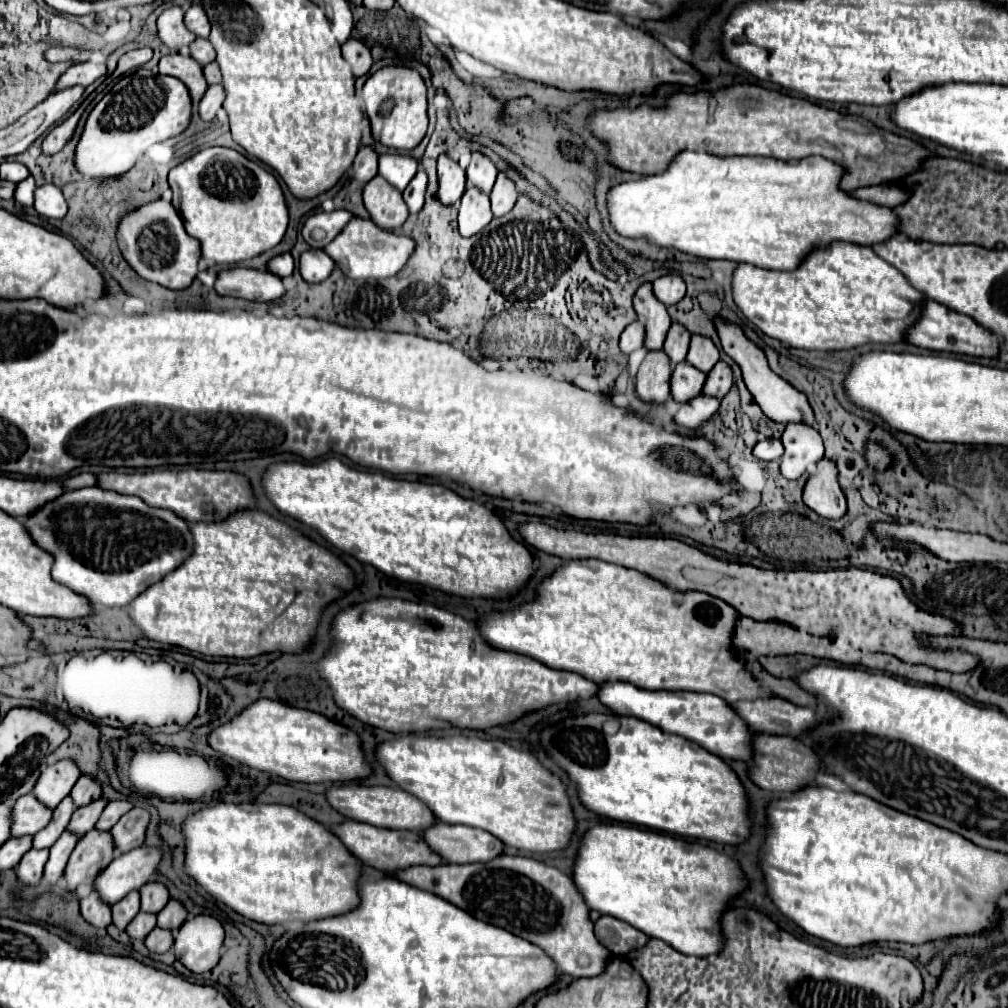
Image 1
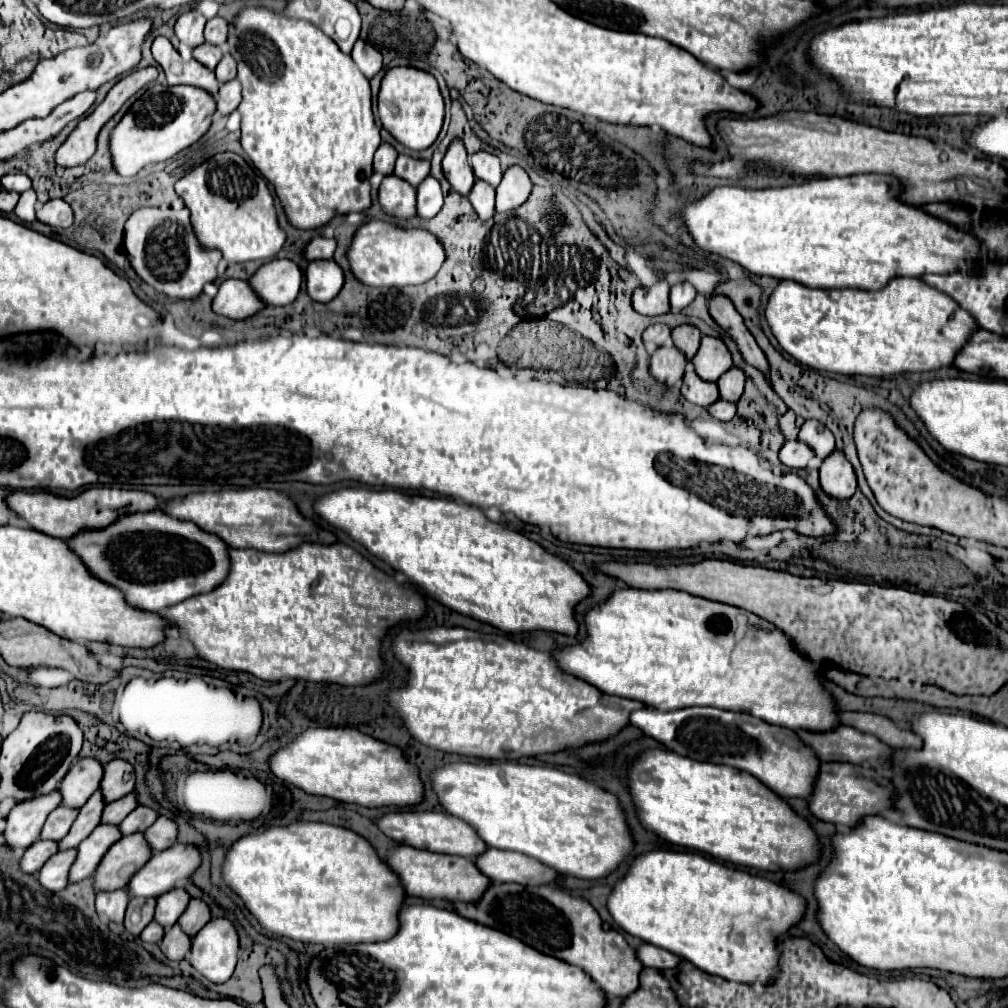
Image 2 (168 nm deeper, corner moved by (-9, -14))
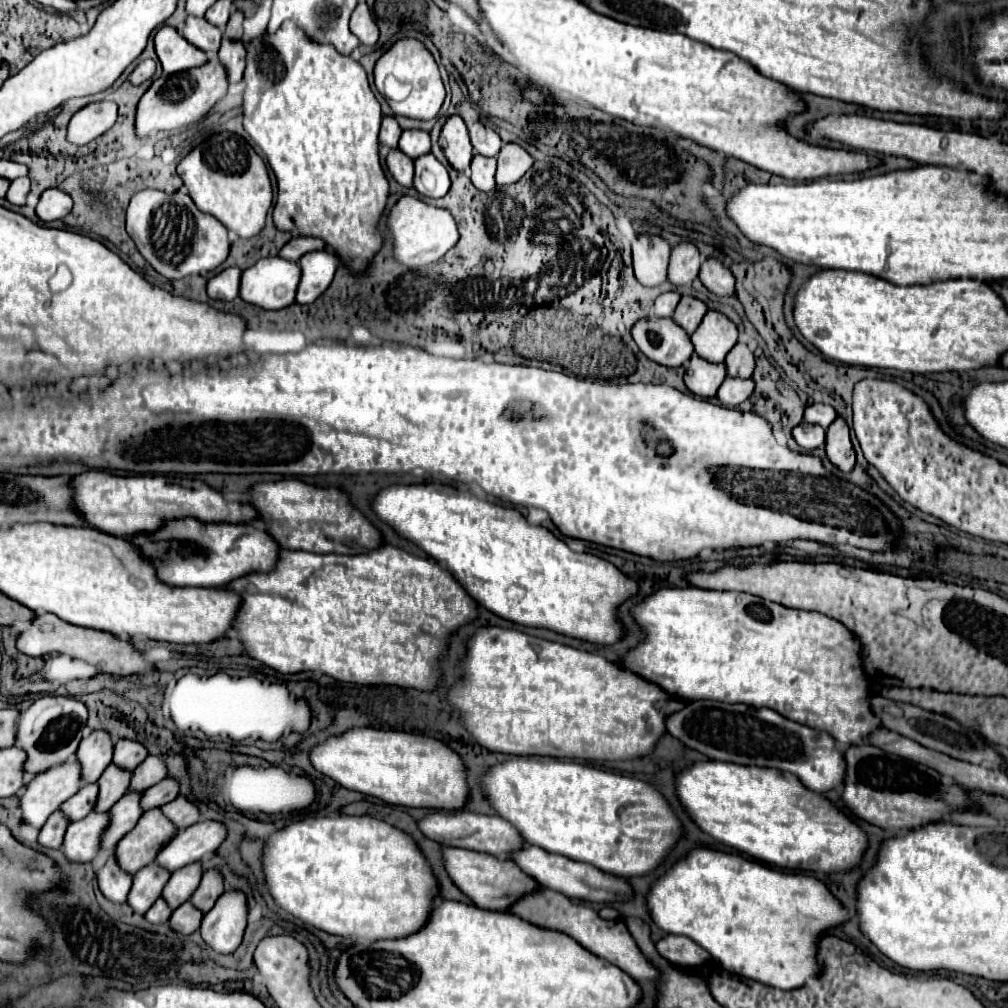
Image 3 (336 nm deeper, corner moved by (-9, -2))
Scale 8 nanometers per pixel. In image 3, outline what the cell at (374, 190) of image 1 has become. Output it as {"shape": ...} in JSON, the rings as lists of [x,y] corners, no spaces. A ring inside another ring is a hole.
{"shape":[[[390,148],[388,156],[386,156],[386,166],[392,172],[392,176],[396,178],[398,184],[402,186],[412,186],[412,178],[414,178],[414,160],[410,160],[402,150],[398,148]]]}

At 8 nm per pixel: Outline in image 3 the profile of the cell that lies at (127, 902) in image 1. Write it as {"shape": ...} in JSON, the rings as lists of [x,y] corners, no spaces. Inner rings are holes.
{"shape":[[[148,864],[146,868],[134,874],[134,886],[128,894],[128,904],[138,914],[146,914],[146,910],[162,896],[162,890],[170,878],[170,872],[158,868],[158,864]]]}

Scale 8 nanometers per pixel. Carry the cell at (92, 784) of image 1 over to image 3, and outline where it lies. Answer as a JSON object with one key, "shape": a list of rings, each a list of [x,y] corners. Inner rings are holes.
{"shape":[[[118,740],[114,746],[114,764],[126,770],[134,770],[146,756],[146,746],[138,744],[136,740]]]}

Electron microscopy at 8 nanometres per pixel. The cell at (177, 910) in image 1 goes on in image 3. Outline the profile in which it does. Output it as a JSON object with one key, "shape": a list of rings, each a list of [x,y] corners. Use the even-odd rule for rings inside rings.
{"shape":[[[210,868],[204,872],[202,882],[190,900],[198,910],[208,912],[208,910],[212,910],[216,900],[222,896],[222,892],[224,892],[224,876],[218,868]]]}

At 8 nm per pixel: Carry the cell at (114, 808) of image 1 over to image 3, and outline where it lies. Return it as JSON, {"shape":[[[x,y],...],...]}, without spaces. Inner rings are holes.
{"shape":[[[164,778],[162,782],[154,784],[150,790],[144,792],[142,796],[142,808],[150,810],[156,806],[164,806],[168,802],[172,802],[180,792],[180,784],[176,778]]]}

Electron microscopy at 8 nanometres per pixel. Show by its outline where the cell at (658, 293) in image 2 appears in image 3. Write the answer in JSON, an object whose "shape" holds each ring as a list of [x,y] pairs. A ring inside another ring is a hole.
{"shape":[[[638,234],[632,240],[632,258],[636,278],[644,286],[658,286],[666,280],[670,244],[654,234]]]}

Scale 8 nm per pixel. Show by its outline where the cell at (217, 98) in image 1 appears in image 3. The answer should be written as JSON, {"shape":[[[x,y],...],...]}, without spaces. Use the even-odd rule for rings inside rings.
{"shape":[[[222,40],[218,50],[220,62],[228,68],[228,80],[238,82],[246,68],[246,48],[242,40]]]}

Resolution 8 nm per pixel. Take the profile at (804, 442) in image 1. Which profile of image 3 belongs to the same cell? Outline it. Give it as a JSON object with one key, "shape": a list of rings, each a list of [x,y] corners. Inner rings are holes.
{"shape":[[[810,404],[804,412],[804,420],[810,424],[820,424],[822,428],[828,428],[832,420],[836,418],[836,412],[828,404]]]}

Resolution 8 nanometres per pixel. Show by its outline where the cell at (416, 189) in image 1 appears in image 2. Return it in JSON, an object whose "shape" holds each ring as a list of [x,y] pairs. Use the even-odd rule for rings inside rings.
{"shape":[[[428,176],[418,188],[418,216],[424,220],[434,218],[442,208],[442,188],[440,182]]]}

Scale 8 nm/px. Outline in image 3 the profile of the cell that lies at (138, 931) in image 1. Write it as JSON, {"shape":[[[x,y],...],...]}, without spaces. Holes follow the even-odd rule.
{"shape":[[[160,898],[156,904],[152,904],[152,908],[150,908],[144,916],[146,916],[146,920],[152,922],[152,924],[164,924],[164,922],[170,920],[170,914],[172,914],[172,910],[168,908],[166,900]]]}

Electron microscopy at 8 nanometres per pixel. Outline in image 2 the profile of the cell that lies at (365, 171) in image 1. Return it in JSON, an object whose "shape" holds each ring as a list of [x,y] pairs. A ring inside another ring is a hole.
{"shape":[[[380,144],[374,156],[374,172],[380,172],[382,176],[390,176],[394,172],[394,162],[396,162],[396,150],[390,144]]]}

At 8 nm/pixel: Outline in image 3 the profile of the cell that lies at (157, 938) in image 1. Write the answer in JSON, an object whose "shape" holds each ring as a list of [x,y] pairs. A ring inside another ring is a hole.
{"shape":[[[184,902],[180,908],[176,908],[172,912],[168,922],[170,922],[170,928],[174,932],[188,936],[188,934],[192,934],[192,932],[196,932],[200,928],[202,918],[204,918],[204,914],[198,908],[194,908],[190,902]]]}

